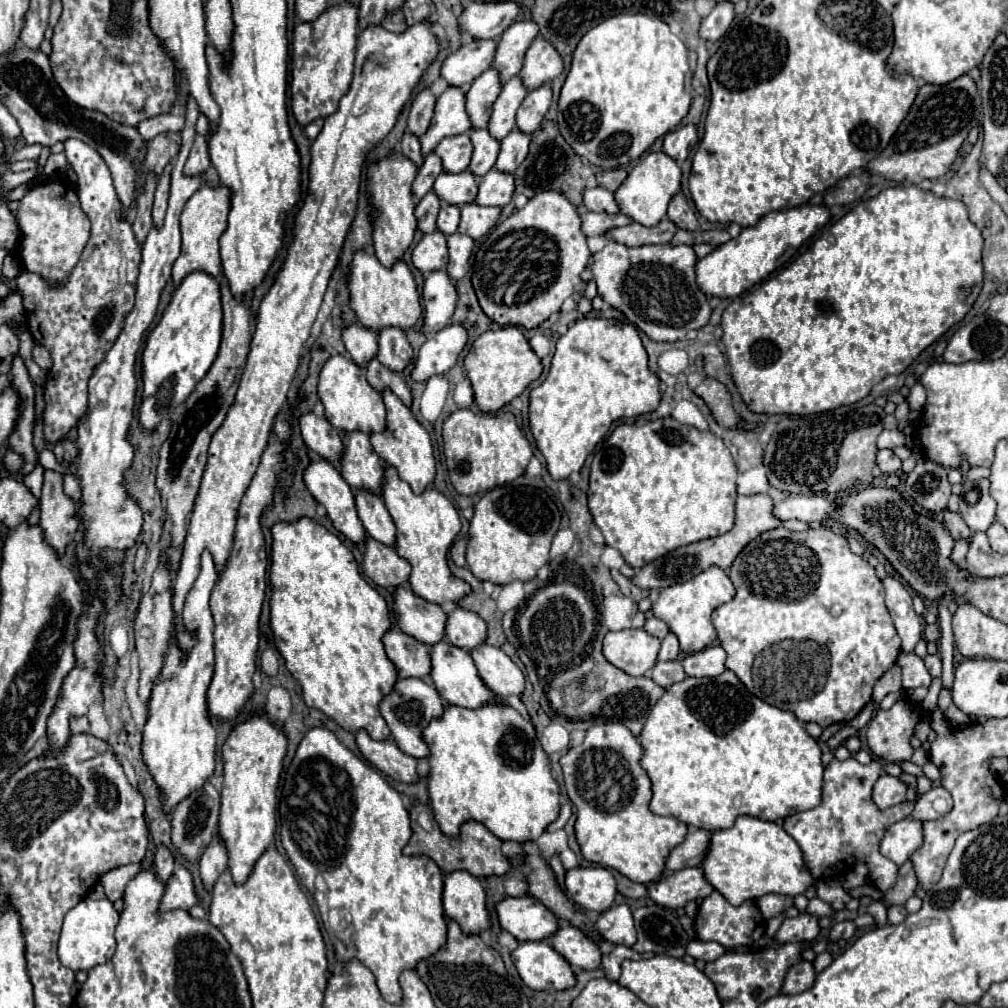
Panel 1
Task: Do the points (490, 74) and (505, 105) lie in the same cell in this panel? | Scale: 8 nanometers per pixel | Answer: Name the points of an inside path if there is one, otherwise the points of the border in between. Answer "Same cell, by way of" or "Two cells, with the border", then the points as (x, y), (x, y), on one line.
Two cells, with the border (487, 128), (489, 119), (491, 118), (491, 109), (493, 108), (493, 103), (495, 103), (497, 97), (499, 97), (499, 93), (502, 89), (502, 84)

